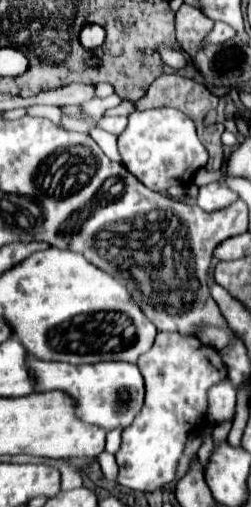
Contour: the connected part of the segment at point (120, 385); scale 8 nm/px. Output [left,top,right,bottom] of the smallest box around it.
[28,358,144,430]

